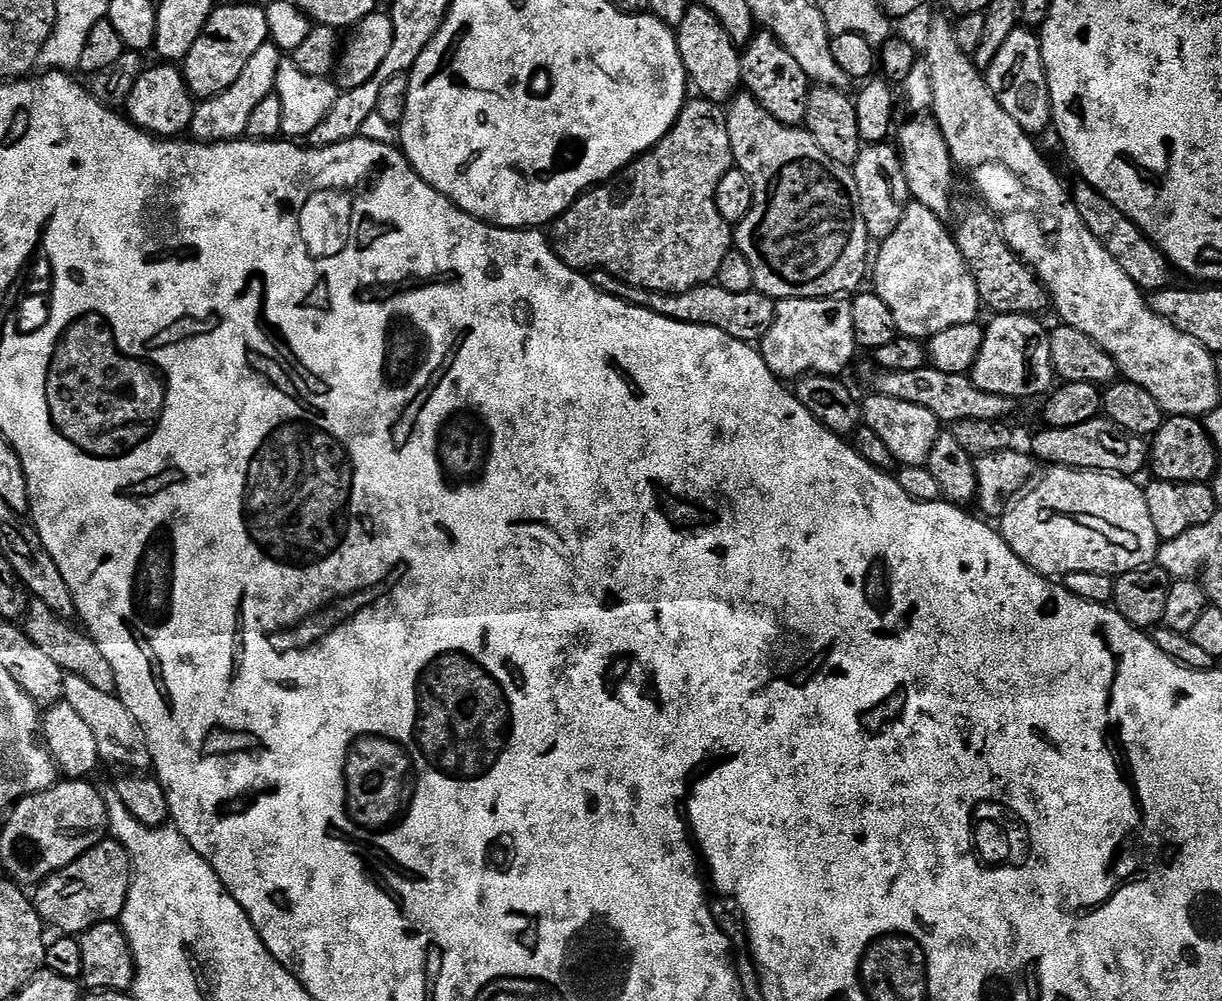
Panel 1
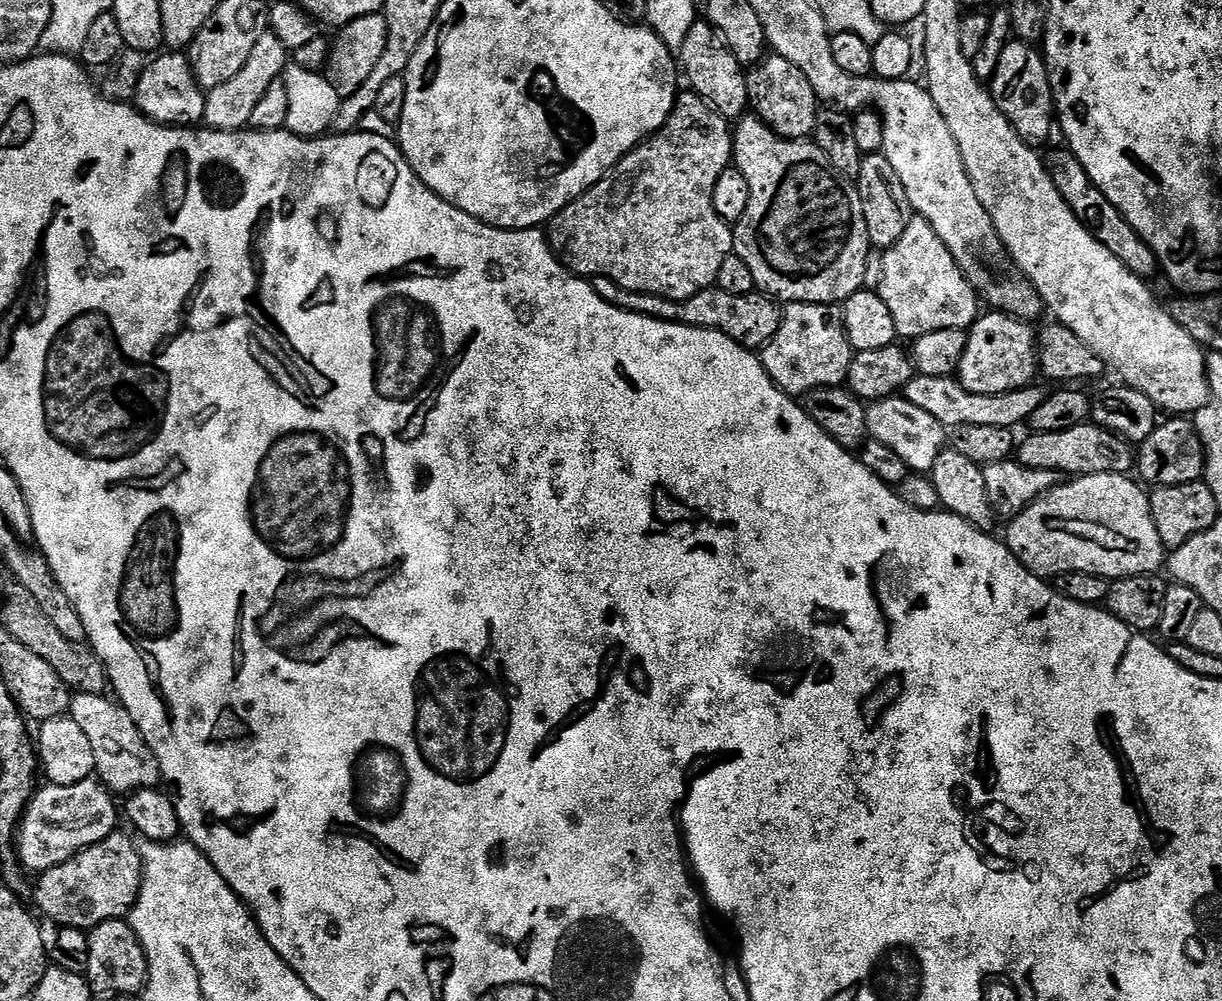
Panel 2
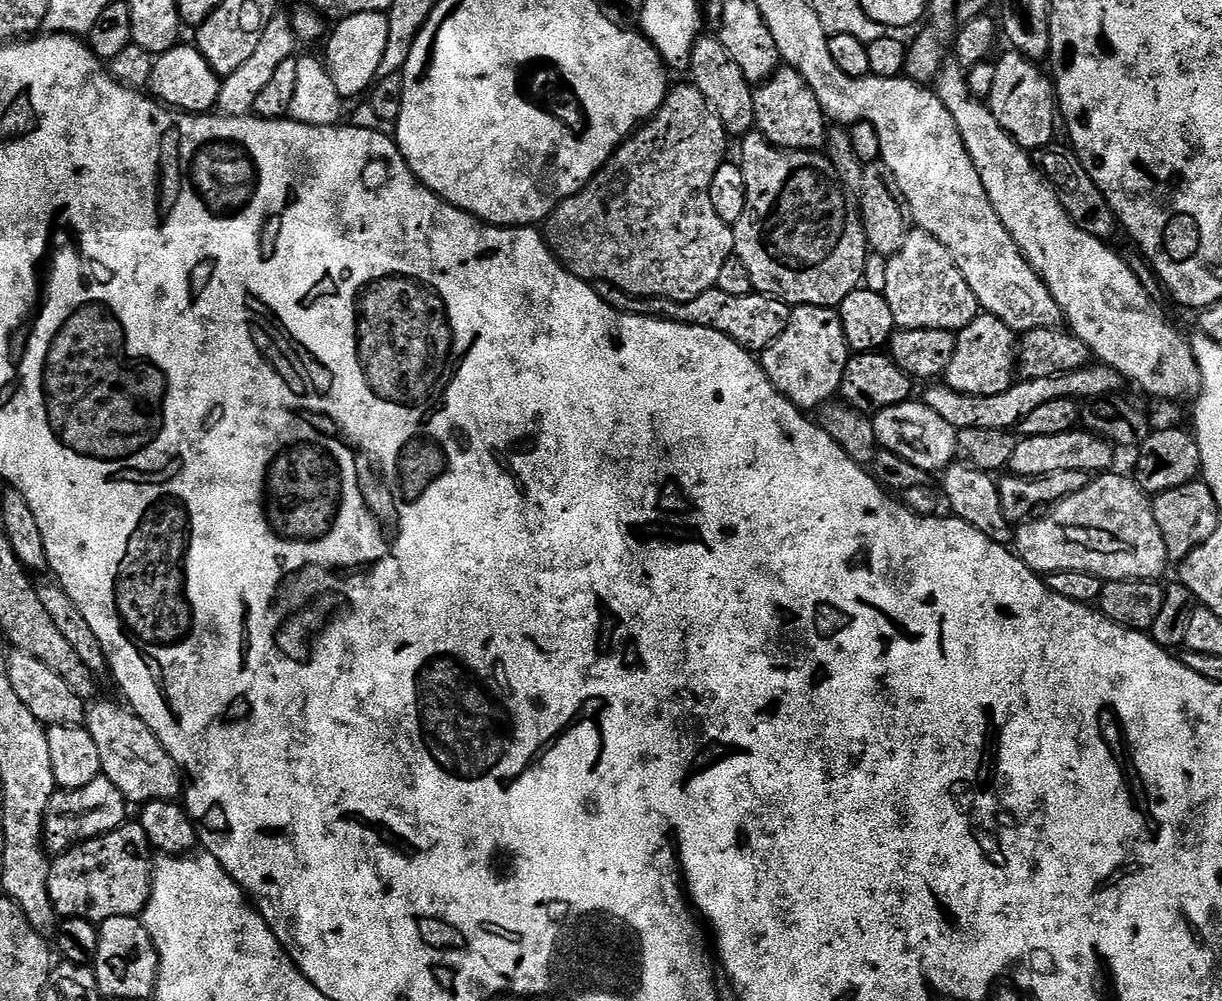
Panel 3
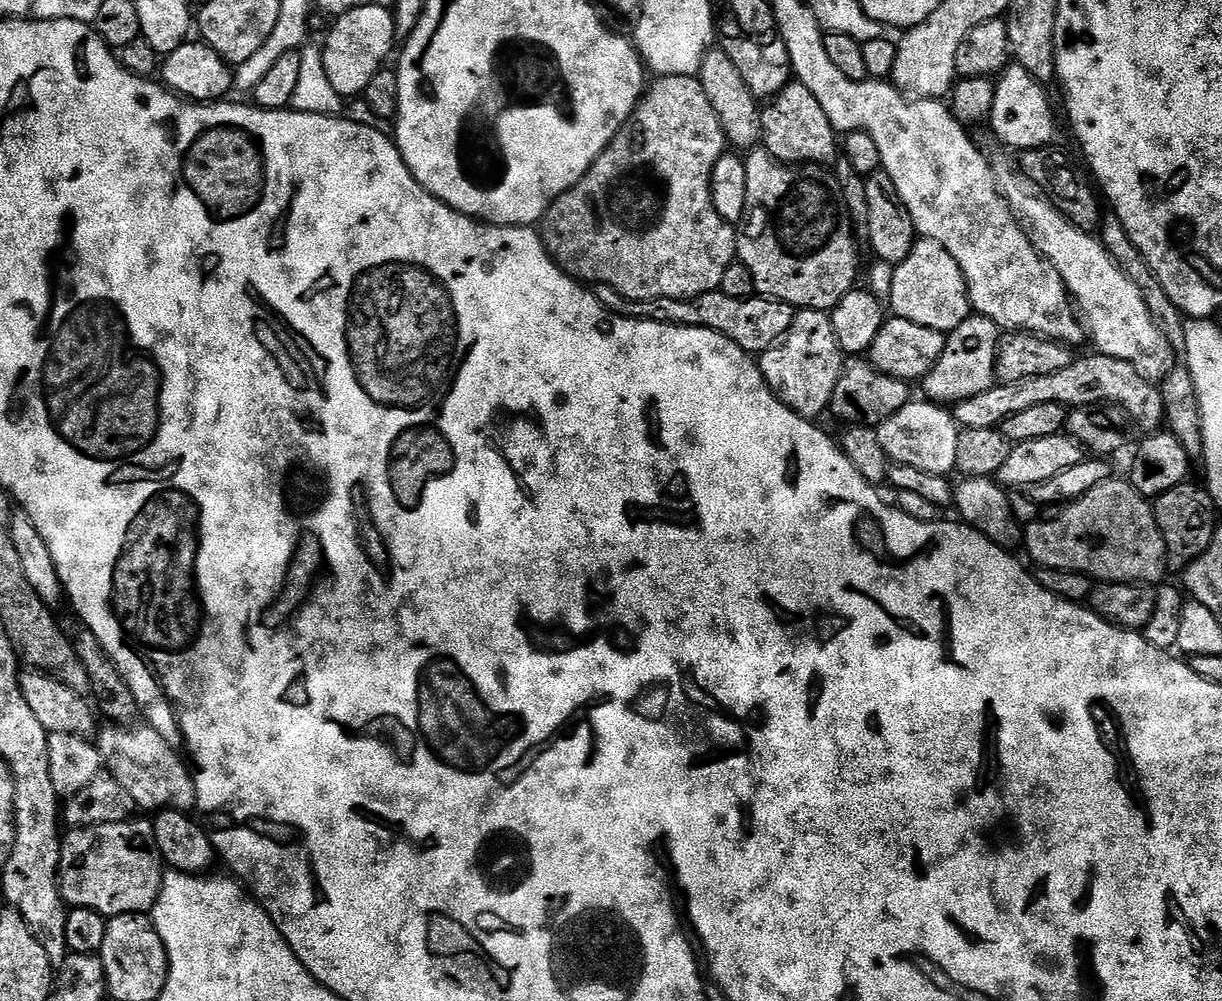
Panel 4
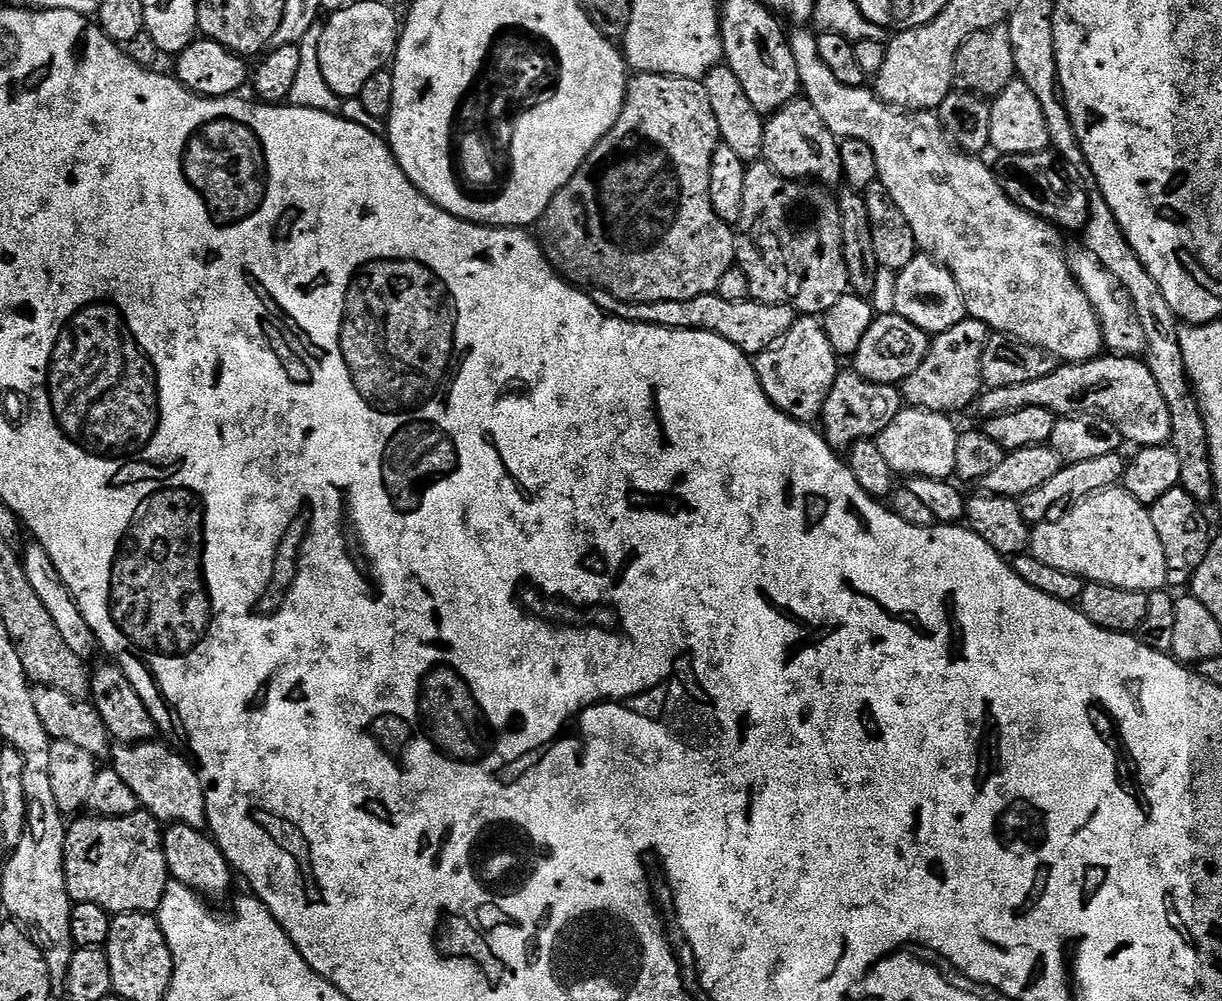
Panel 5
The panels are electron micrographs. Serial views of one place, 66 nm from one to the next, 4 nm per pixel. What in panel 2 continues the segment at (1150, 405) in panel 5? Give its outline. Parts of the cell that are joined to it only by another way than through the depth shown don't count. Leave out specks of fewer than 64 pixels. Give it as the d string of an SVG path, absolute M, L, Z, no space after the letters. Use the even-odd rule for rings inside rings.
M918 374L905 386L902 396L903 399L914 402L914 406L926 410L926 414L938 418L938 422L948 430L958 426L1002 426L1016 430L1019 429L1019 424L1027 425L1030 414L1034 414L1034 410L1042 406L1046 392L1045 389L1036 387L1010 390L1006 394L970 394L970 390L966 390L966 386L962 386L955 375L921 376Z

